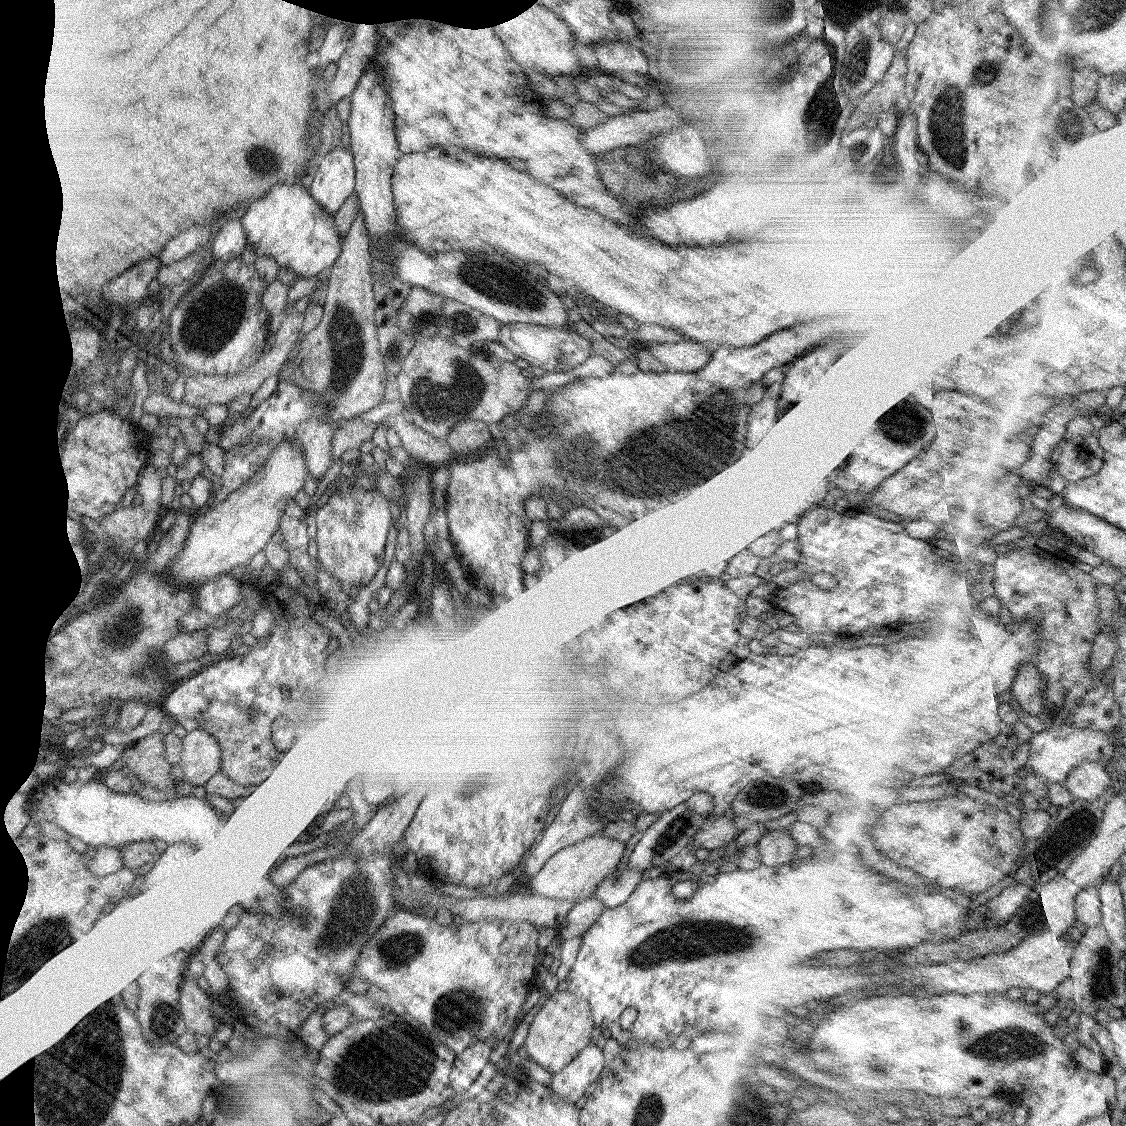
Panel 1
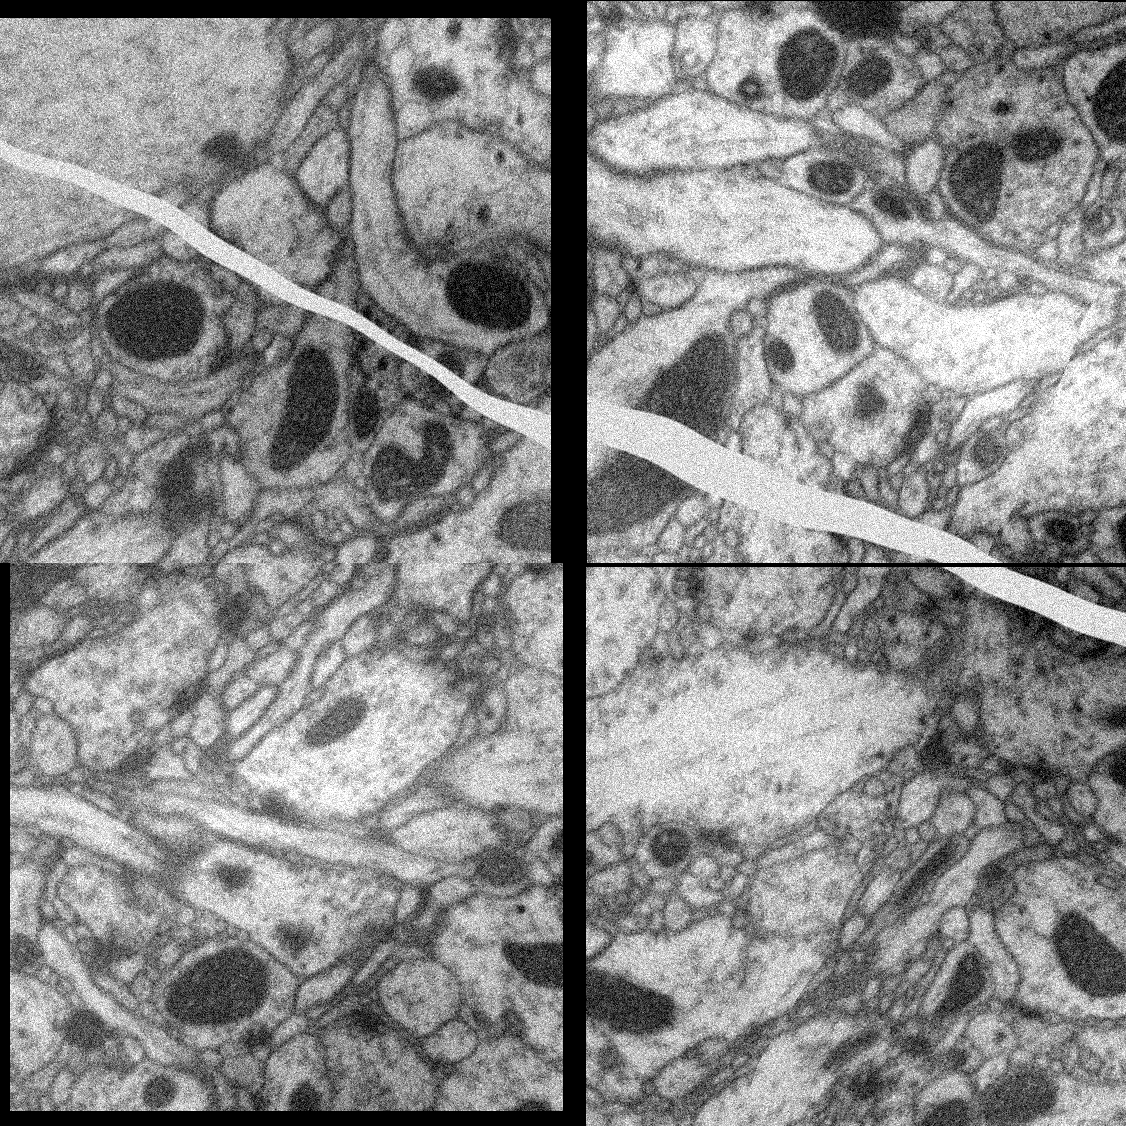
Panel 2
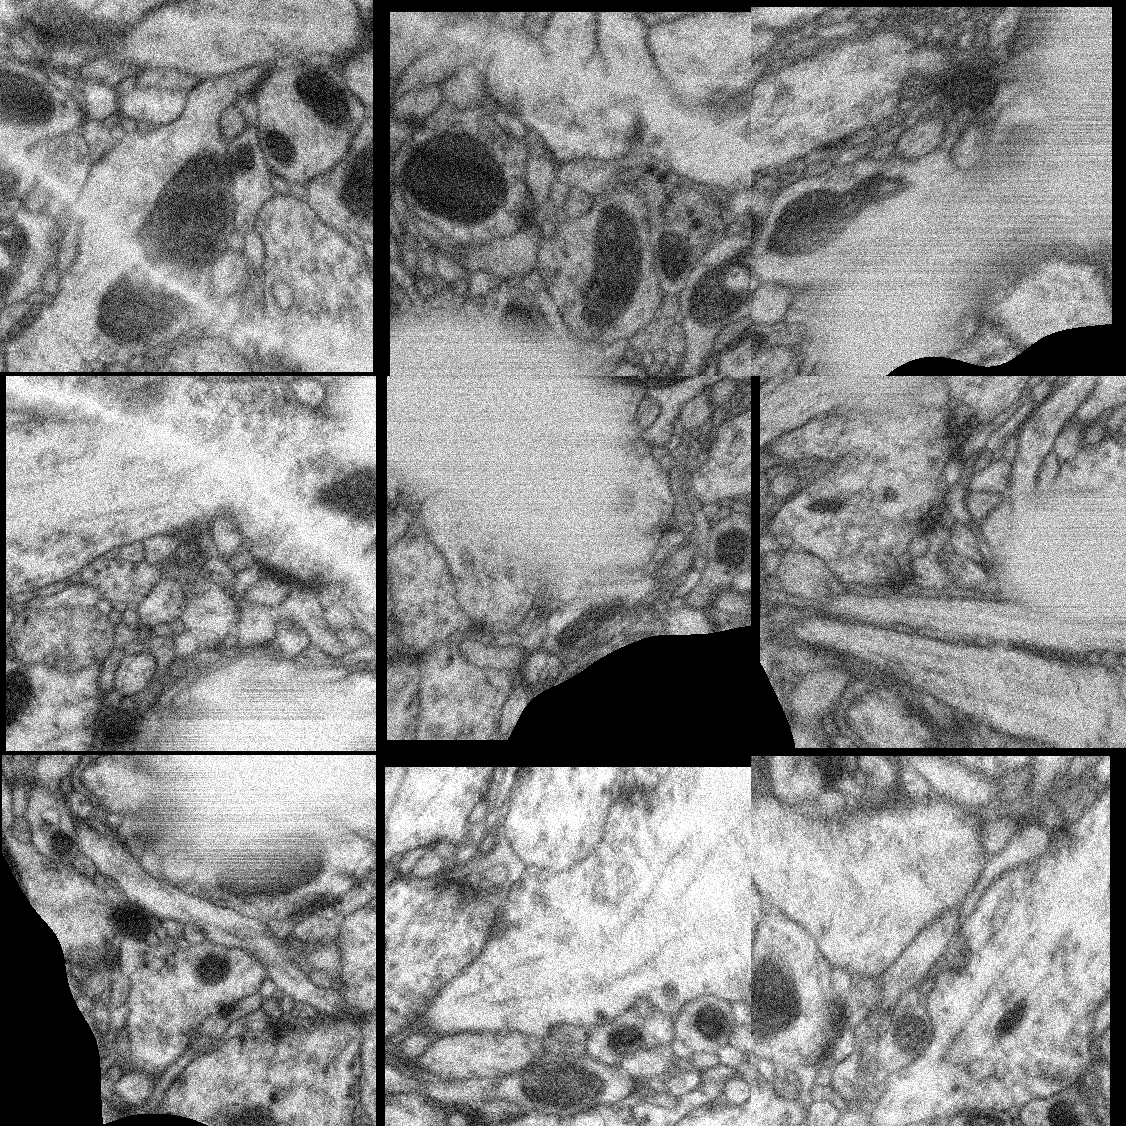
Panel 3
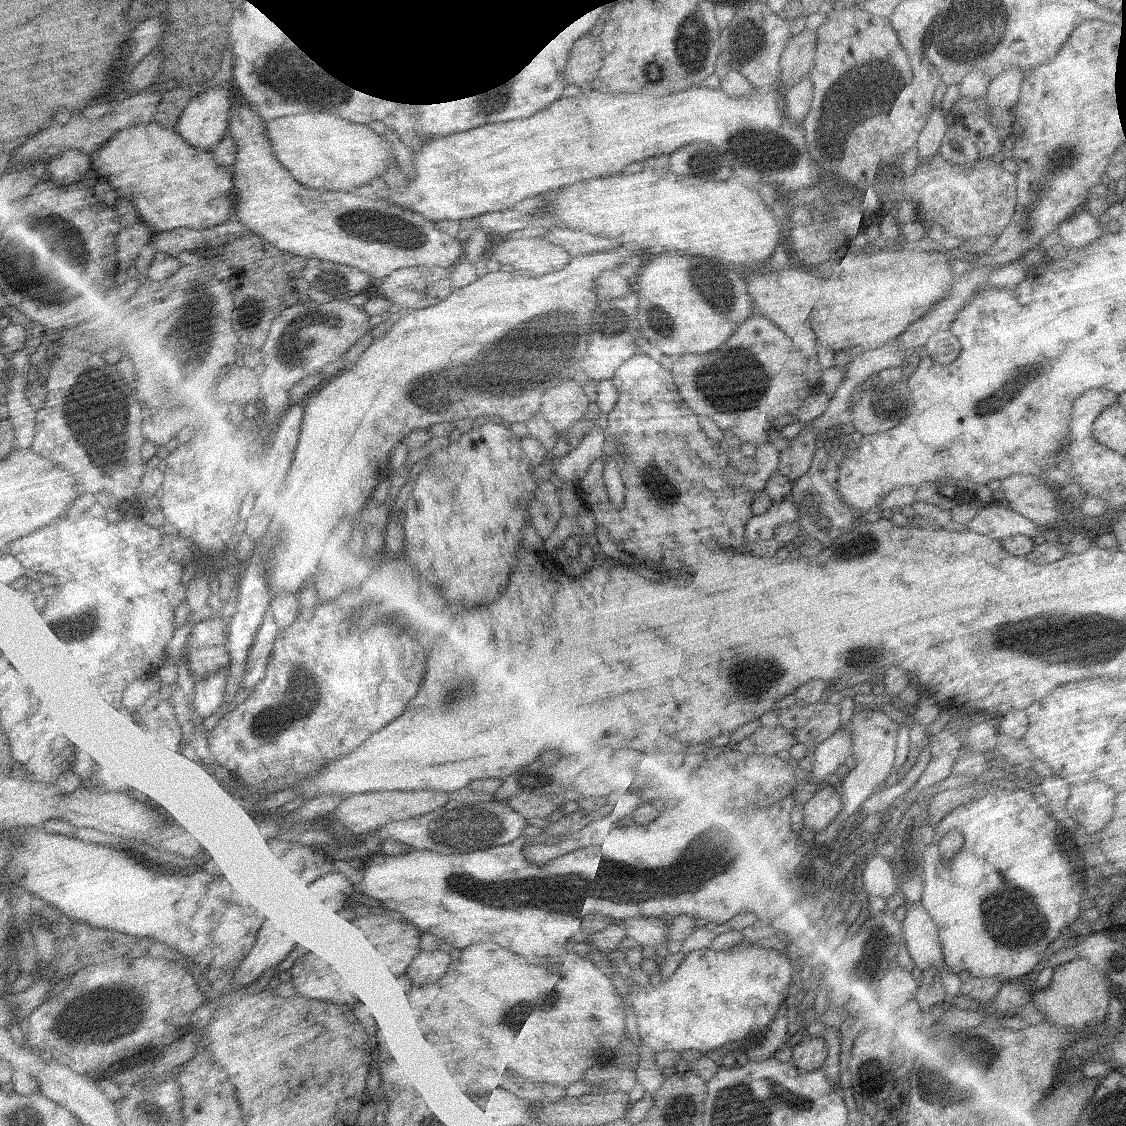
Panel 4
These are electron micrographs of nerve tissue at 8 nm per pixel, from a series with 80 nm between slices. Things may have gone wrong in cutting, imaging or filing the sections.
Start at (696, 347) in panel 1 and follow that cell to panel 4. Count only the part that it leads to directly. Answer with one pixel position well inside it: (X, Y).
(533, 255)

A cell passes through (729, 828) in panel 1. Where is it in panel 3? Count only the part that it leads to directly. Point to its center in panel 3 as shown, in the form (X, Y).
(646, 1065)

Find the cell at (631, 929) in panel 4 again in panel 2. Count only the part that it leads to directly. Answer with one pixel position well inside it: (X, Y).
(680, 1078)

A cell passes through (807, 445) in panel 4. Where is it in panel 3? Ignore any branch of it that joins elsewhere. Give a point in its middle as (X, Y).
(823, 1119)

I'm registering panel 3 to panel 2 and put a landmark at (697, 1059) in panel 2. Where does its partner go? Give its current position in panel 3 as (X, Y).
(751, 44)

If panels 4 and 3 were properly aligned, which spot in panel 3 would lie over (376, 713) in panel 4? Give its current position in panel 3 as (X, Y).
(440, 959)

